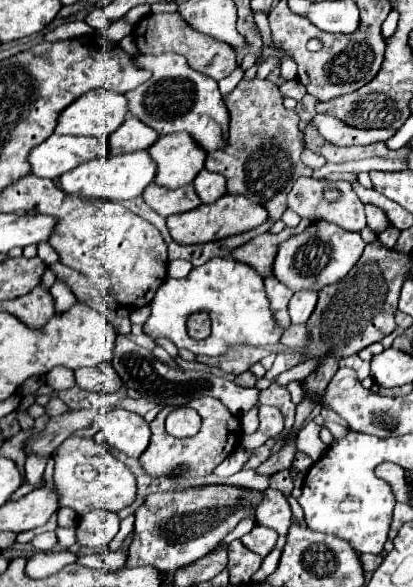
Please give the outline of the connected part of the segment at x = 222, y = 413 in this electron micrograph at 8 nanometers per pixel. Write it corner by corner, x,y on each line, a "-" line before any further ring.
197,398
197,400
191,400
187,406
197,410
199,416
201,416
201,432
197,432
191,438
175,438
175,436
165,432
165,418
173,410
171,406
163,408
157,414
157,418
151,422
151,442
147,446
147,452
143,452
143,456
139,458
143,468
151,476
167,476
167,474
171,474
175,468
179,468
183,464
191,468
191,472
187,472
185,478
209,476
239,446
241,422
239,422
237,416
233,416
227,410
227,406
223,402
219,402
215,398

